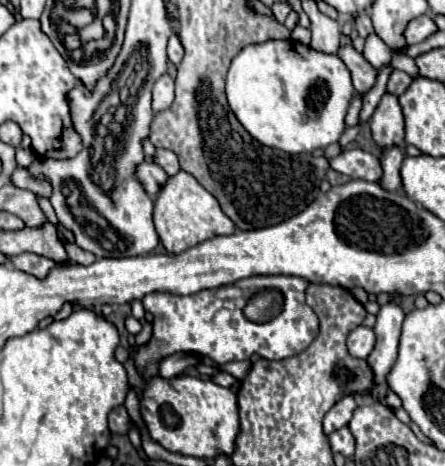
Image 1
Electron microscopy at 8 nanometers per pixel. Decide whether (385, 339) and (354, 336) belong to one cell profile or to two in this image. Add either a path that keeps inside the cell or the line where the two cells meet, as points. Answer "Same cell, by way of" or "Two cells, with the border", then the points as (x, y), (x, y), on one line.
Two cells, with the border (367, 359), (368, 356), (370, 356), (370, 354), (373, 352), (373, 349), (376, 345), (376, 334), (374, 334), (373, 328)

